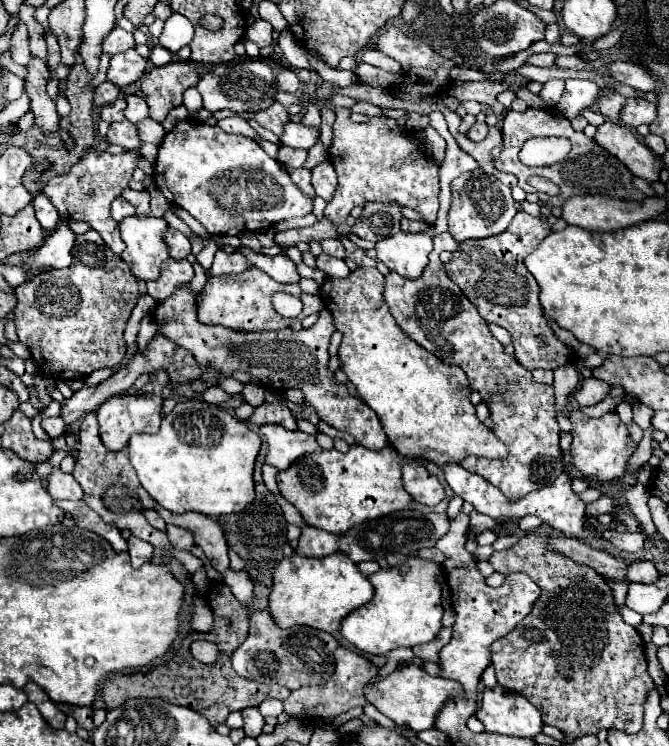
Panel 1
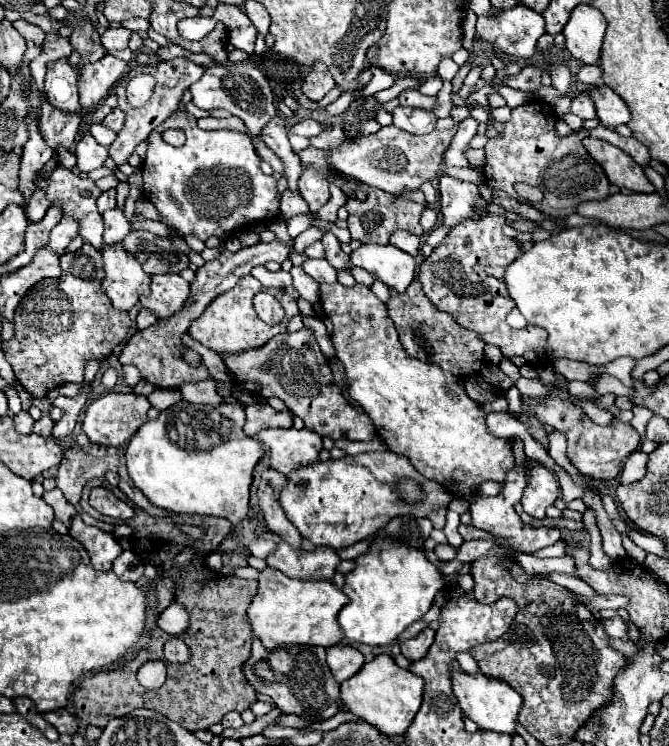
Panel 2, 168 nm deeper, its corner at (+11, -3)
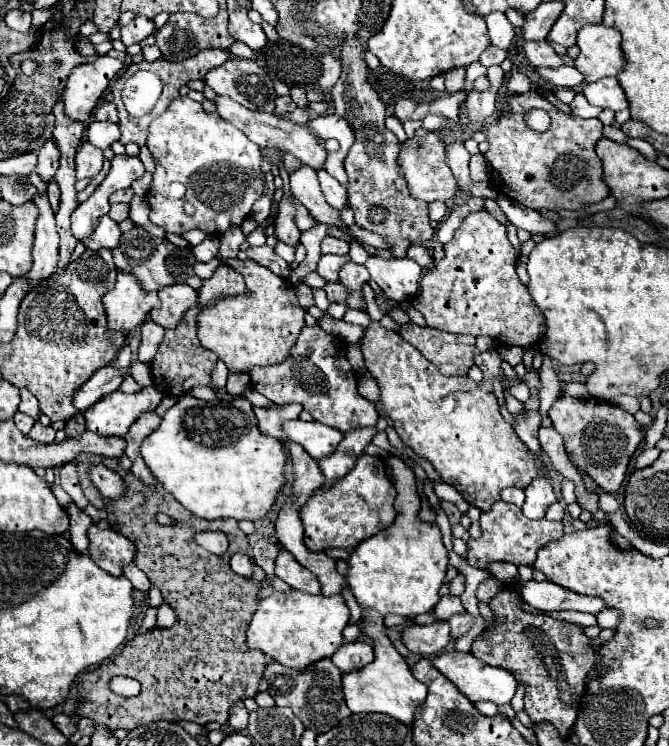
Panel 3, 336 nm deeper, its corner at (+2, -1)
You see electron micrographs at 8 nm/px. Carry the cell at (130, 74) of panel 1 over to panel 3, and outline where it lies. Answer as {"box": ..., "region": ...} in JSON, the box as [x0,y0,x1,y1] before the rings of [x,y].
{"box":[64,55,124,121],"region":[[[108,55],[98,57],[92,63],[78,65],[66,83],[64,89],[64,105],[66,113],[76,121],[86,121],[102,97],[104,89],[112,79],[122,71],[124,63],[120,59],[112,59]]]}

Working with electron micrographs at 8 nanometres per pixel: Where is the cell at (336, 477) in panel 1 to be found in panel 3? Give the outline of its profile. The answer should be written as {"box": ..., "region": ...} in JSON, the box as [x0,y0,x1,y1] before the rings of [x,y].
{"box":[300,455,396,551],"region":[[[360,455],[348,475],[330,487],[318,487],[314,495],[300,507],[304,523],[304,543],[310,551],[324,551],[328,547],[354,549],[364,539],[390,527],[396,519],[396,489],[388,477],[386,461],[374,455]]]}

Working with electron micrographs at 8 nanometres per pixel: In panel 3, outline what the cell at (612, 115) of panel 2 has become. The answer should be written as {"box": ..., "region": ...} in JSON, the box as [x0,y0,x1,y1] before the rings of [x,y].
{"box":[582,77,628,111],"region":[[[606,77],[594,83],[586,83],[582,87],[582,95],[596,107],[610,109],[610,111],[622,111],[628,109],[626,95],[618,83],[616,77]]]}

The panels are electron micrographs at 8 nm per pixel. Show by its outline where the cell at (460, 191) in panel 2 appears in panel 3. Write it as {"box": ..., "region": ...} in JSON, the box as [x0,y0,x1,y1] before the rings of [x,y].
{"box":[448,143,498,197],"region":[[[450,143],[448,153],[448,165],[458,181],[458,187],[464,195],[484,195],[484,197],[498,197],[498,191],[490,183],[474,183],[468,173],[468,161],[470,153],[464,149],[462,143]]]}

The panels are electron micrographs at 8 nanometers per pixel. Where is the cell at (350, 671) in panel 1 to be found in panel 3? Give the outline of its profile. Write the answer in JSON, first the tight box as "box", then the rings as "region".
{"box":[332,641,374,673],"region":[[[354,641],[354,643],[342,645],[332,655],[332,661],[334,661],[334,665],[338,665],[338,669],[342,669],[344,673],[350,673],[350,671],[362,669],[364,665],[374,661],[374,651],[372,651],[372,645],[362,643],[362,641]]]}

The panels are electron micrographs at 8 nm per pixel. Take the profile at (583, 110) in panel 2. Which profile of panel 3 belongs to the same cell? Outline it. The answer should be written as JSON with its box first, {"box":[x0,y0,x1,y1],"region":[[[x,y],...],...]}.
{"box":[570,93,600,119],"region":[[[576,93],[574,101],[570,103],[570,109],[572,109],[574,115],[584,117],[584,119],[588,119],[588,117],[598,117],[598,113],[600,113],[600,109],[594,107],[594,105],[590,105],[590,103],[586,101],[586,97],[582,97],[582,93]]]}

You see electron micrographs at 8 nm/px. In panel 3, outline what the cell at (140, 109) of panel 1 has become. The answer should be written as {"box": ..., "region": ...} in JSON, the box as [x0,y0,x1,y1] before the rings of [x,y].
{"box":[86,121,120,149],"region":[[[94,121],[92,125],[88,125],[86,137],[92,145],[106,149],[110,147],[114,141],[120,139],[120,125],[118,123],[102,123],[102,121]]]}

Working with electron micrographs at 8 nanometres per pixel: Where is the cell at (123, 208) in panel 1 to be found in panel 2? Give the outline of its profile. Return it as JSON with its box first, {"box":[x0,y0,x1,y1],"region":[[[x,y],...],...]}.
{"box":[97,189,115,211],"region":[[[109,189],[105,193],[101,193],[101,197],[97,199],[97,207],[99,211],[107,211],[107,209],[113,209],[115,207],[115,189]]]}

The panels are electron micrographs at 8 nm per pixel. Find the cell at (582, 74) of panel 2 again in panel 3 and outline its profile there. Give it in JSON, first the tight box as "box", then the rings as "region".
{"box":[538,65,584,89],"region":[[[564,65],[562,69],[538,69],[538,73],[552,87],[574,89],[574,87],[580,87],[584,83],[584,75],[572,65]]]}

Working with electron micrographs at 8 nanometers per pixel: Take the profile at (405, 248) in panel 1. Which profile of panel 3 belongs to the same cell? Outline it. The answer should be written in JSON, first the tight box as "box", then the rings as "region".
{"box":[364,257,422,301],"region":[[[368,257],[364,263],[370,271],[370,277],[384,289],[386,297],[392,301],[404,301],[414,299],[418,295],[422,267],[408,259],[384,259],[384,257]]]}

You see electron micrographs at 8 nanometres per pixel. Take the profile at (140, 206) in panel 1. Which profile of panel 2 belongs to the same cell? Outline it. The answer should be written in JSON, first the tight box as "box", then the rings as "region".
{"box":[103,207,131,245],"region":[[[117,207],[103,213],[103,225],[105,225],[103,241],[107,245],[119,243],[125,235],[131,233],[131,223],[125,219],[125,213],[121,209],[117,209]]]}

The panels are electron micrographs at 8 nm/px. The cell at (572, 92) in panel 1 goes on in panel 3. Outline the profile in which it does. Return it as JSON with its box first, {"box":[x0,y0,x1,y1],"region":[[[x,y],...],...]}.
{"box":[524,41,564,69],"region":[[[538,41],[538,43],[526,43],[524,45],[524,53],[530,61],[530,65],[538,67],[538,69],[558,69],[564,63],[564,59],[550,47],[548,41]]]}

